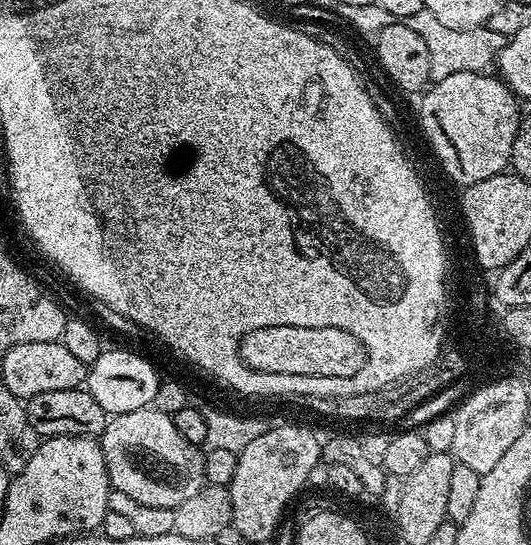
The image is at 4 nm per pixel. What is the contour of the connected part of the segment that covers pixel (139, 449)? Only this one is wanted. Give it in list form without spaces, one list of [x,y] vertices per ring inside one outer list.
[[[147,407],[113,414],[100,435],[100,444],[104,451],[104,463],[108,467],[110,488],[124,491],[124,495],[136,499],[139,503],[148,503],[148,507],[168,507],[173,510],[207,484],[206,453],[199,446],[188,443],[188,439],[184,439],[184,435],[176,431],[173,416],[164,411]]]

